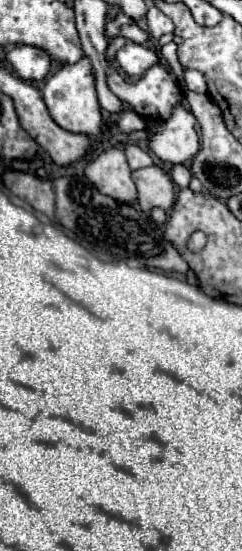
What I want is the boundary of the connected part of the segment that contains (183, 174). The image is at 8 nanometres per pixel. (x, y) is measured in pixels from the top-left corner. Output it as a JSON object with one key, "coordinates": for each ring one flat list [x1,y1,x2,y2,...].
{"coordinates":[[177,164,177,166,173,166,171,178,173,178,173,182,175,182,179,188,187,188,189,182,191,182,191,172,189,172,183,164]]}

